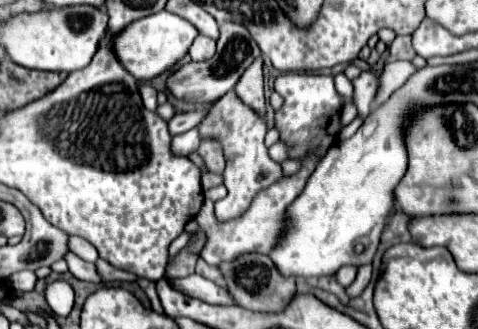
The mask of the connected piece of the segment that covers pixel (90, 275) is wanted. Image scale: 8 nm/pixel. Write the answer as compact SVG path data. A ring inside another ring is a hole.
M68 253L68 255L66 255L66 263L68 263L68 267L70 267L70 273L72 273L76 279L88 281L88 283L96 283L96 285L102 283L102 277L98 275L94 263L86 263L86 261L82 261L78 255L74 255L74 253Z

